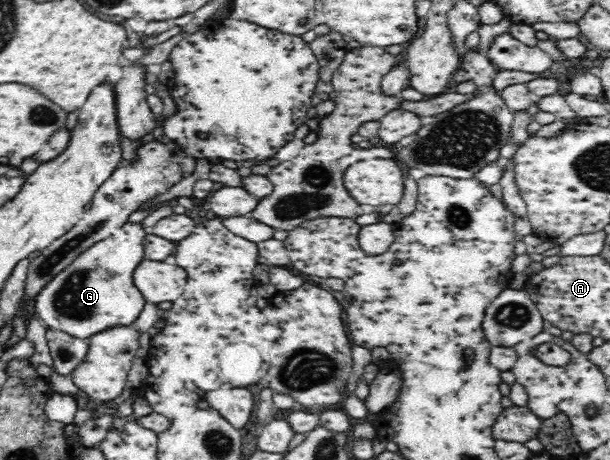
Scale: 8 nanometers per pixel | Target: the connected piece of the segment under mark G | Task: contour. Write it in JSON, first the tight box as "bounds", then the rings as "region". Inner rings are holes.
{"bounds":[33,224,148,339],"region":[[[124,224],[110,237],[80,253],[65,271],[44,285],[33,300],[34,316],[52,330],[77,339],[89,339],[115,326],[130,326],[140,315],[145,300],[133,281],[134,271],[145,260],[144,237],[148,230],[140,224]]]}

